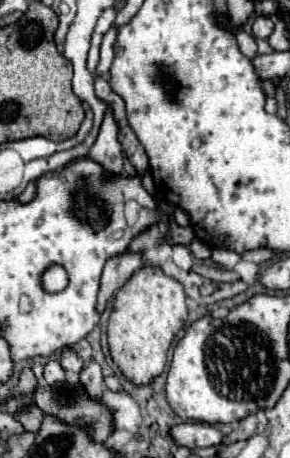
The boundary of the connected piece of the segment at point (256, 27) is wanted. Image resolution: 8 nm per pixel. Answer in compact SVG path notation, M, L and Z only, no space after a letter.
M261 20L261 22L253 22L253 36L255 38L269 38L273 32L273 22L267 22L267 20Z

